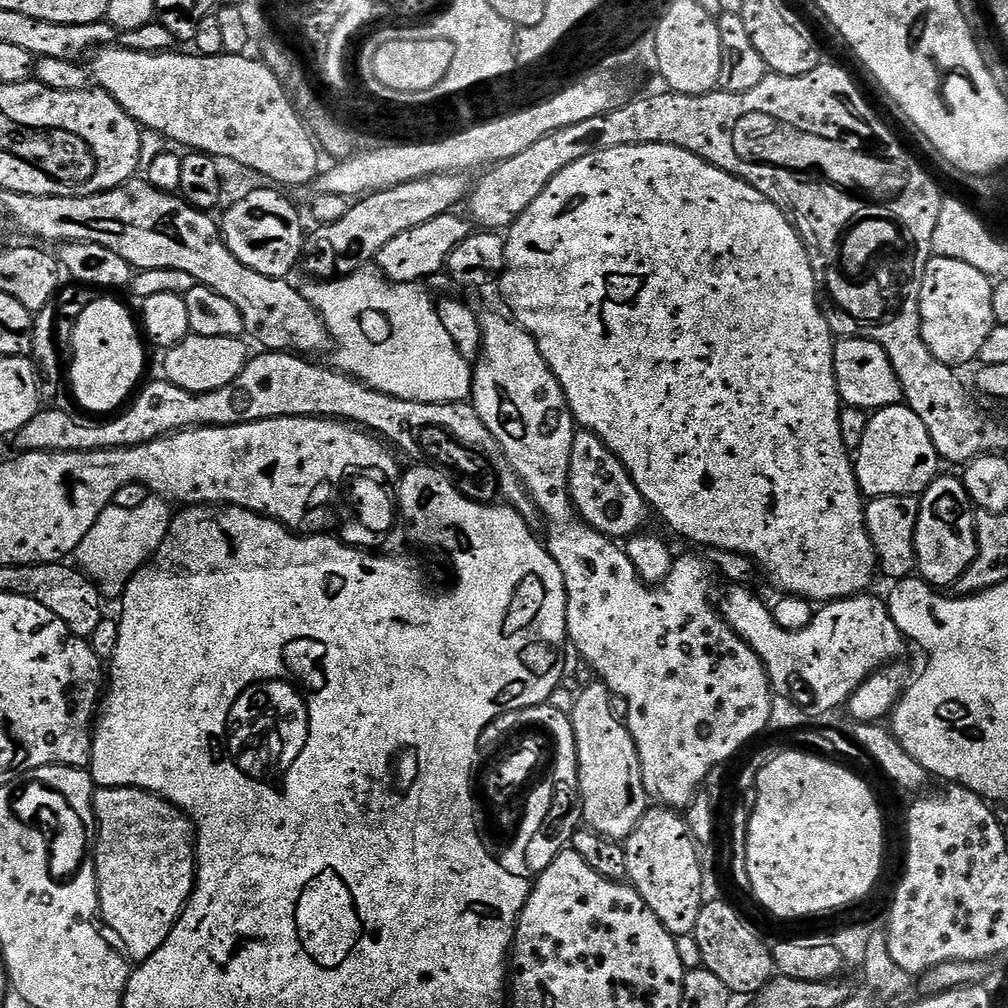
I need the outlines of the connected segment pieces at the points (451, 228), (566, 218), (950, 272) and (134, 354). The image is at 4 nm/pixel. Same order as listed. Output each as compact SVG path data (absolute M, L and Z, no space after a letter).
M452 210L443 212L438 218L430 218L430 222L422 222L422 226L414 226L414 230L406 230L406 234L398 234L398 238L390 238L374 261L384 279L394 284L420 284L439 268L443 269L451 252L470 235L469 221L463 215L456 214Z
M619 144L610 150L598 150L586 154L586 158L578 158L578 162L570 162L562 174L558 174L530 202L530 206L520 217L515 220L510 229L510 250L505 254L505 266L498 280L500 292L508 303L507 311L511 319L525 328L531 336L536 339L538 350L542 358L550 366L550 370L558 378L558 382L564 391L564 397L568 399L568 408L572 411L572 419L585 432L595 432L602 442L615 452L616 457L624 463L626 470L632 476L633 482L643 494L645 501L650 505L651 511L656 512L677 532L696 544L708 544L709 549L724 548L728 552L741 552L744 556L750 556L757 565L768 571L768 576L781 589L784 594L802 596L813 602L828 602L833 599L834 594L840 588L840 584L868 584L872 575L877 575L878 561L876 552L872 549L872 543L866 530L864 521L864 509L866 507L865 497L860 491L860 484L856 480L856 469L850 451L843 444L842 430L840 429L840 414L842 401L836 389L836 375L834 374L834 335L824 312L820 309L820 300L816 297L818 285L815 280L815 270L812 269L812 258L804 246L804 241L796 233L796 227L792 221L784 215L778 206L774 206L761 192L751 188L744 180L737 176L731 176L729 172L723 172L721 168L715 168L706 163L700 156L690 154L690 150L682 150L673 144Z
M933 255L922 280L920 312L922 338L938 362L961 366L979 357L996 319L992 305L993 281L958 258Z
M96 300L93 302L93 304L88 304L85 306L84 309L81 310L80 317L77 318L76 325L74 325L72 328L72 392L74 395L76 395L77 402L80 403L81 406L84 407L86 411L104 412L100 414L115 413L117 409L119 409L121 405L123 405L125 401L127 401L129 397L131 397L133 393L137 391L138 385L141 383L140 375L142 375L144 372L143 343L145 344L145 341L142 339L141 329L138 327L137 321L136 324L134 321L132 321L132 316L130 313L128 313L128 308L126 305L119 304L119 302L116 300Z

